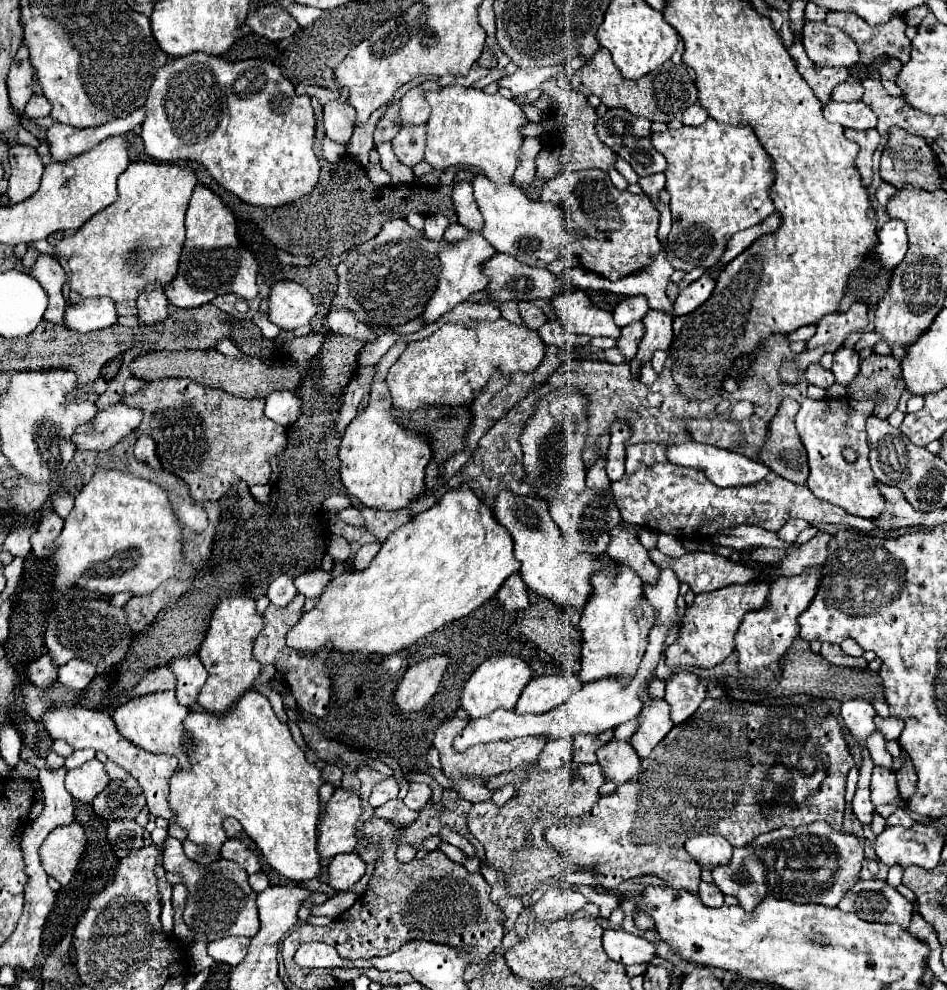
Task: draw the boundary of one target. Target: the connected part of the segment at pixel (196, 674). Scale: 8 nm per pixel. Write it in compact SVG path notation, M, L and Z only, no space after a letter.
M197 655L177 657L167 667L177 677L177 687L175 687L177 701L185 707L193 705L197 701L197 695L199 695L201 687L205 685L205 681L209 677L209 673L203 667L203 663L199 661L199 657Z

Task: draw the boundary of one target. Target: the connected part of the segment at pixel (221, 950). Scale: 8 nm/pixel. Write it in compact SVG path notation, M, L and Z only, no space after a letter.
M225 937L225 939L217 939L217 941L207 943L207 953L215 961L237 965L247 955L249 941L251 939L247 939L247 937Z

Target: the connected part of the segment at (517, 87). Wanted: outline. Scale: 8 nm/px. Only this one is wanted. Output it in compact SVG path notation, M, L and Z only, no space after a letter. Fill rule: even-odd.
M533 67L533 69L517 69L513 75L507 75L497 81L499 87L507 87L513 91L513 95L523 95L531 89L537 89L541 81L553 77L559 73L561 67Z

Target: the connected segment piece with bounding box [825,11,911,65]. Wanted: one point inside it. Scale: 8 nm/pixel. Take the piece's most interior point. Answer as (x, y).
(888, 40)

